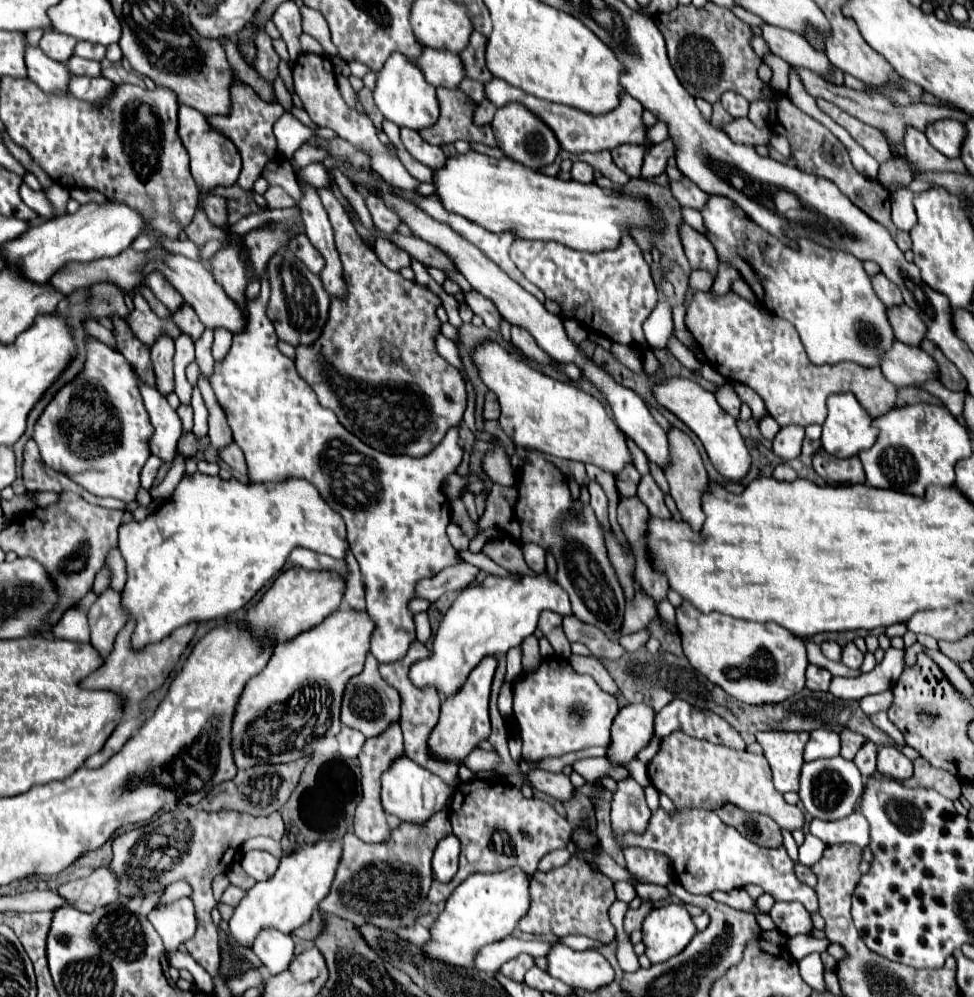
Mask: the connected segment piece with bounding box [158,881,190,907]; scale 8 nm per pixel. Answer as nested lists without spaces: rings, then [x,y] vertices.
[[[176,881],[176,883],[172,883],[172,885],[168,885],[168,887],[164,889],[164,895],[160,897],[158,907],[168,905],[168,903],[174,903],[174,901],[178,901],[178,899],[182,899],[182,897],[188,897],[188,893],[190,893],[190,887],[184,885],[184,881]]]

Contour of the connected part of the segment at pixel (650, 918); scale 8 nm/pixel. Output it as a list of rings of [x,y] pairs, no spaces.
[[[664,905],[652,909],[642,923],[642,943],[652,963],[662,963],[678,955],[694,937],[696,927],[684,905]]]

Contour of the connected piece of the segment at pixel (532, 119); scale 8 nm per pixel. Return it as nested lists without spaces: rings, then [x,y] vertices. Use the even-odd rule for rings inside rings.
[[[508,103],[500,109],[496,109],[496,115],[492,119],[492,129],[494,129],[498,147],[508,157],[512,157],[514,161],[518,161],[530,169],[538,169],[538,167],[550,163],[560,149],[558,139],[554,137],[554,131],[522,103]]]

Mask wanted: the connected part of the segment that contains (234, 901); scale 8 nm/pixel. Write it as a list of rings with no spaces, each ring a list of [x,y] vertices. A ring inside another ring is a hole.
[[[228,887],[228,889],[224,891],[224,895],[222,895],[222,903],[228,903],[228,905],[236,907],[244,895],[246,895],[246,893],[244,893],[242,889],[238,889],[238,887]]]

